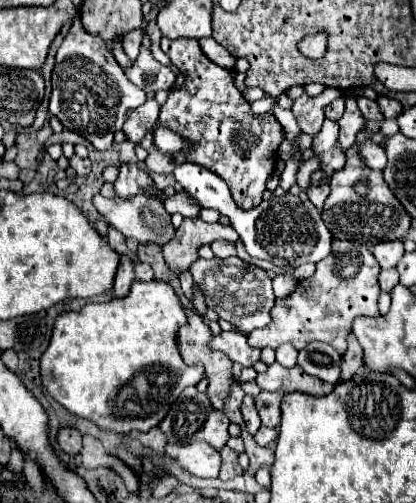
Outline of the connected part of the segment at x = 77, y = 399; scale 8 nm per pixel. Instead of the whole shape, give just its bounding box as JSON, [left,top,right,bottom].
[40,280,204,432]

